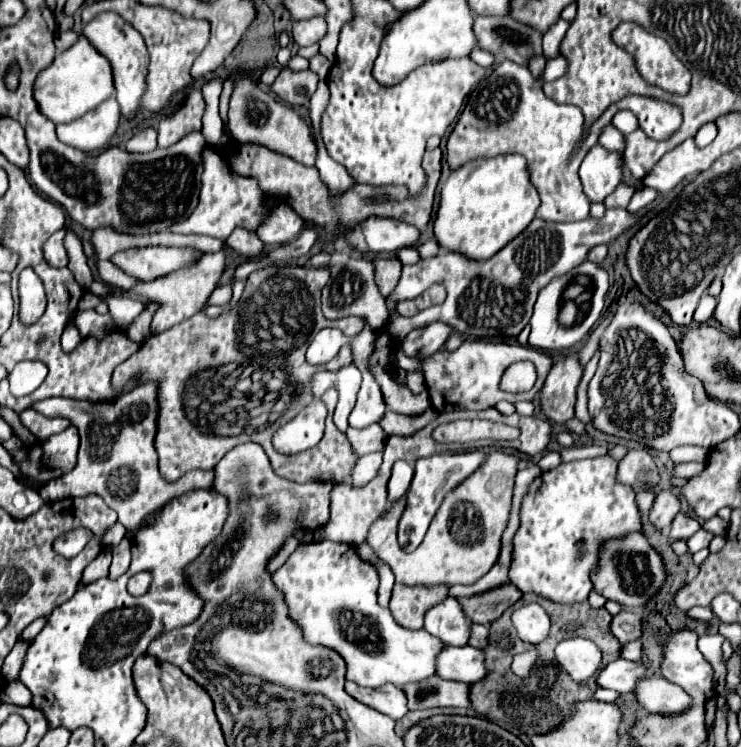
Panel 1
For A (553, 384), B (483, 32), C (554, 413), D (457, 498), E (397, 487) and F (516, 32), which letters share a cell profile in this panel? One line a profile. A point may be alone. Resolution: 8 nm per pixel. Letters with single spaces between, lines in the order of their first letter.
A C
B F
D
E

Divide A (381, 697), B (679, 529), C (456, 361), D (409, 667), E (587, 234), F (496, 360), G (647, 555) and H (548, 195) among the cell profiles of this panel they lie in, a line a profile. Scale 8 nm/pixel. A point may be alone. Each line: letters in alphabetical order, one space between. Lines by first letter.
A
B
C F
D
E
G
H

